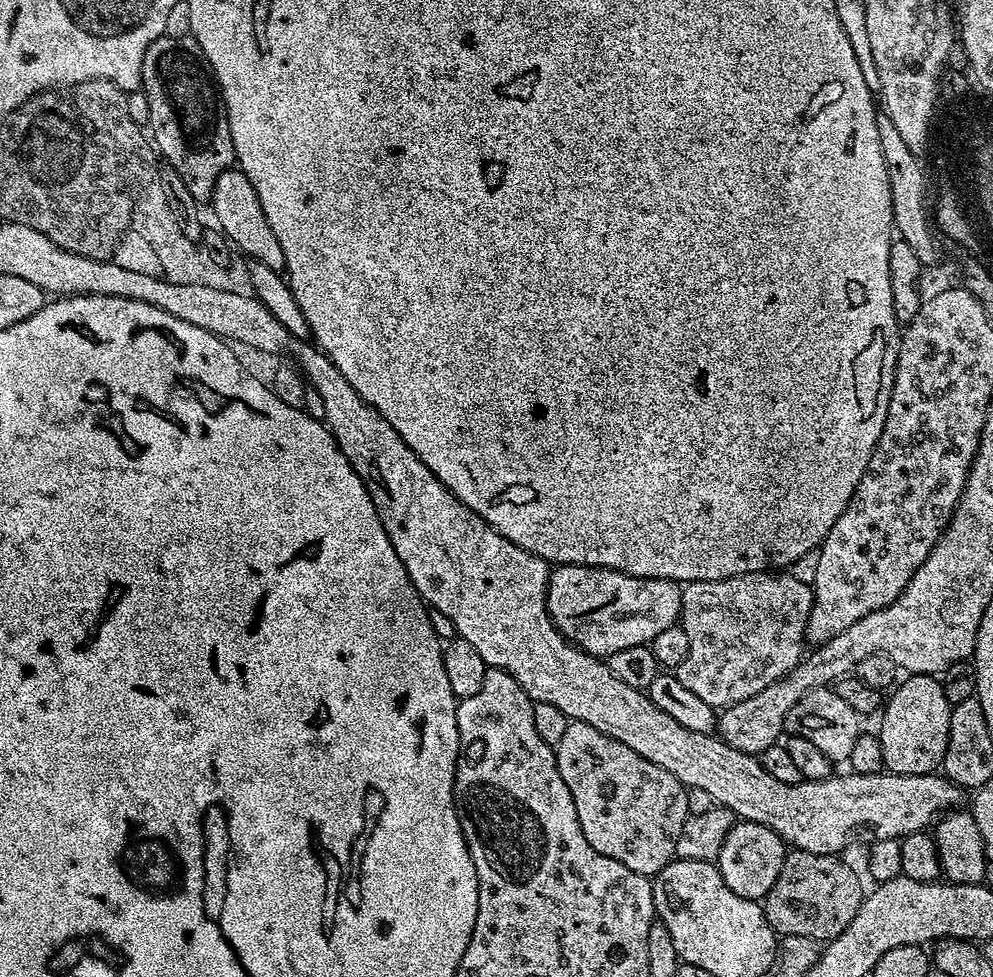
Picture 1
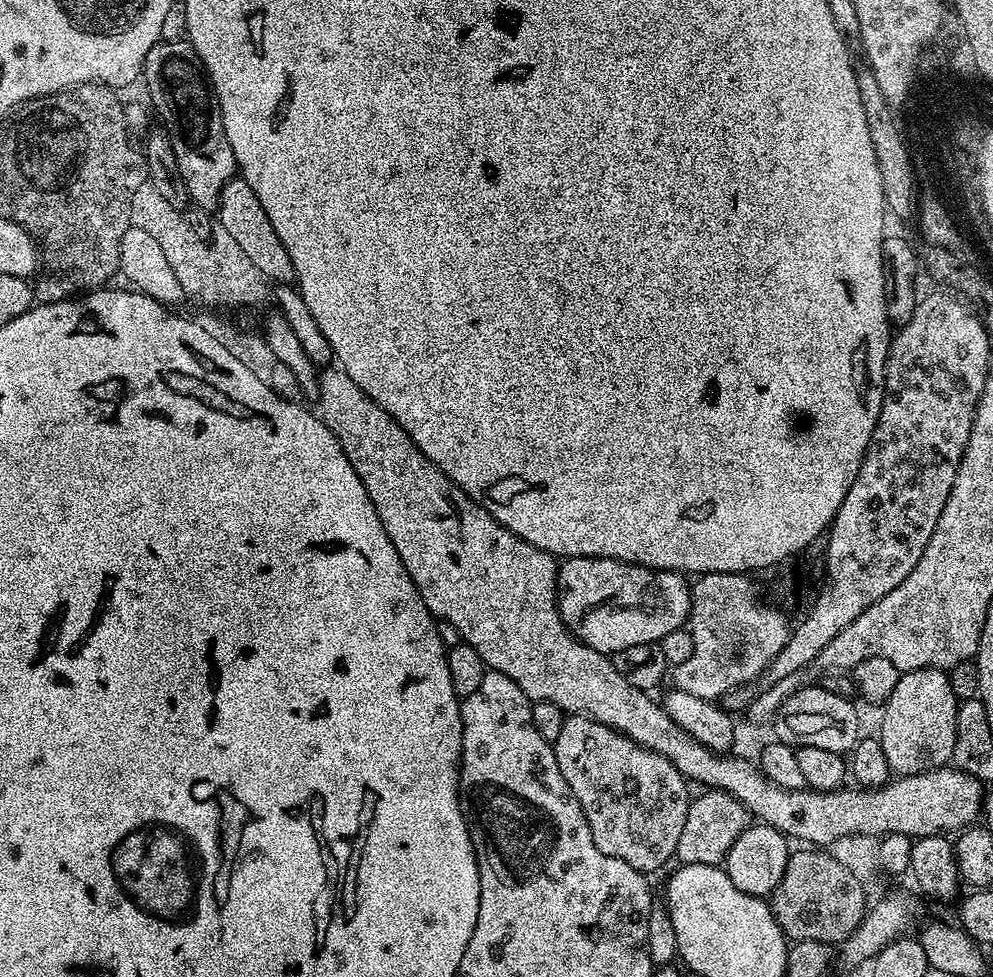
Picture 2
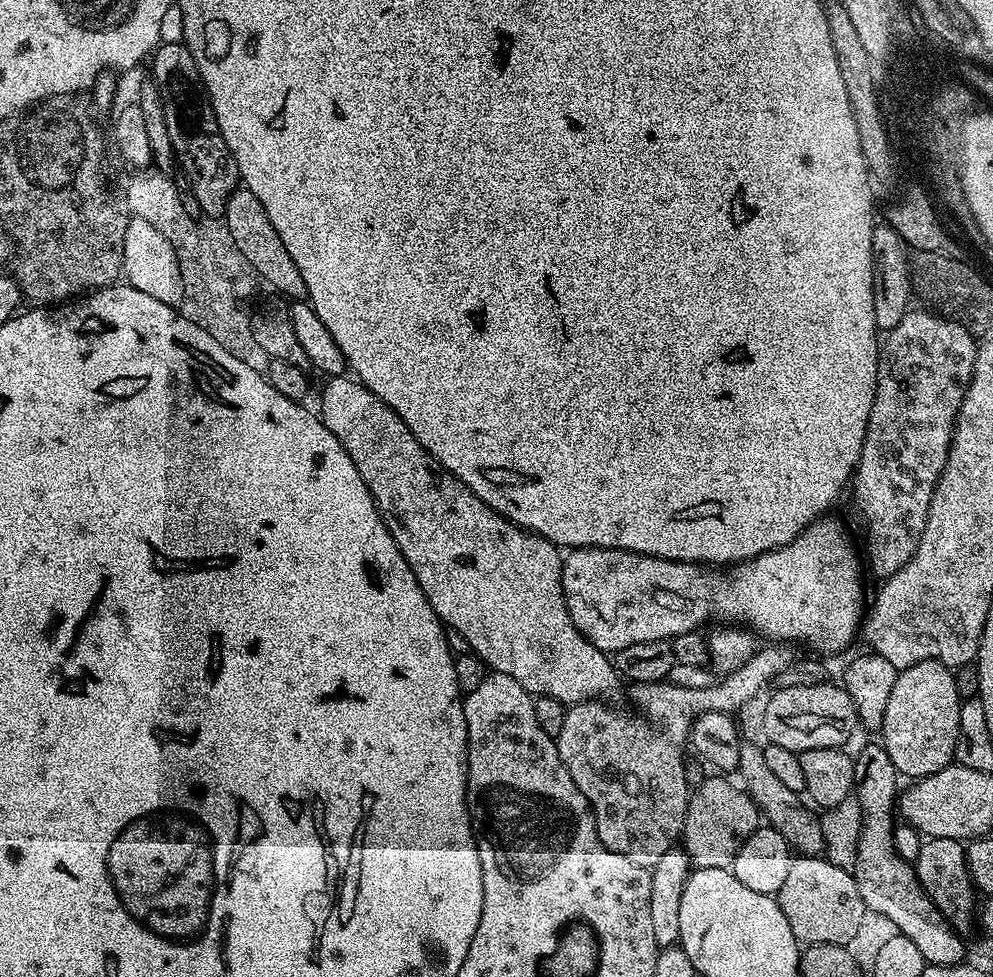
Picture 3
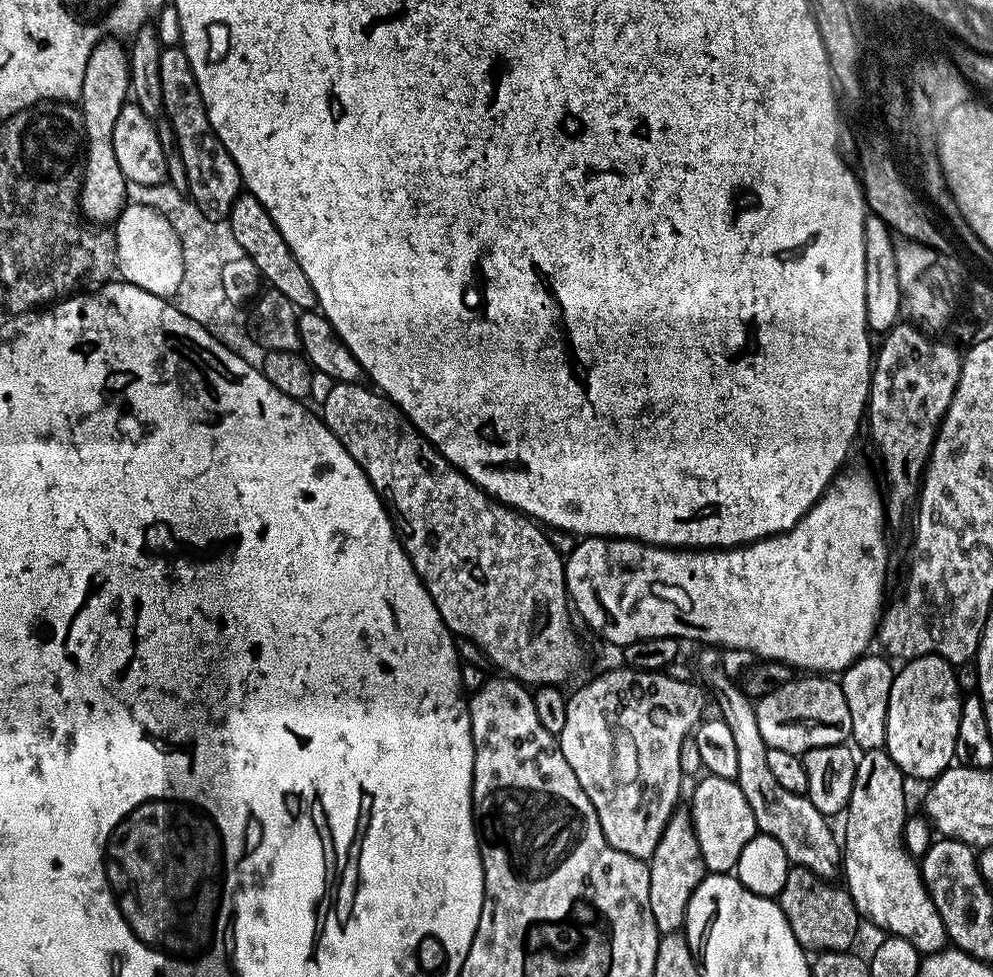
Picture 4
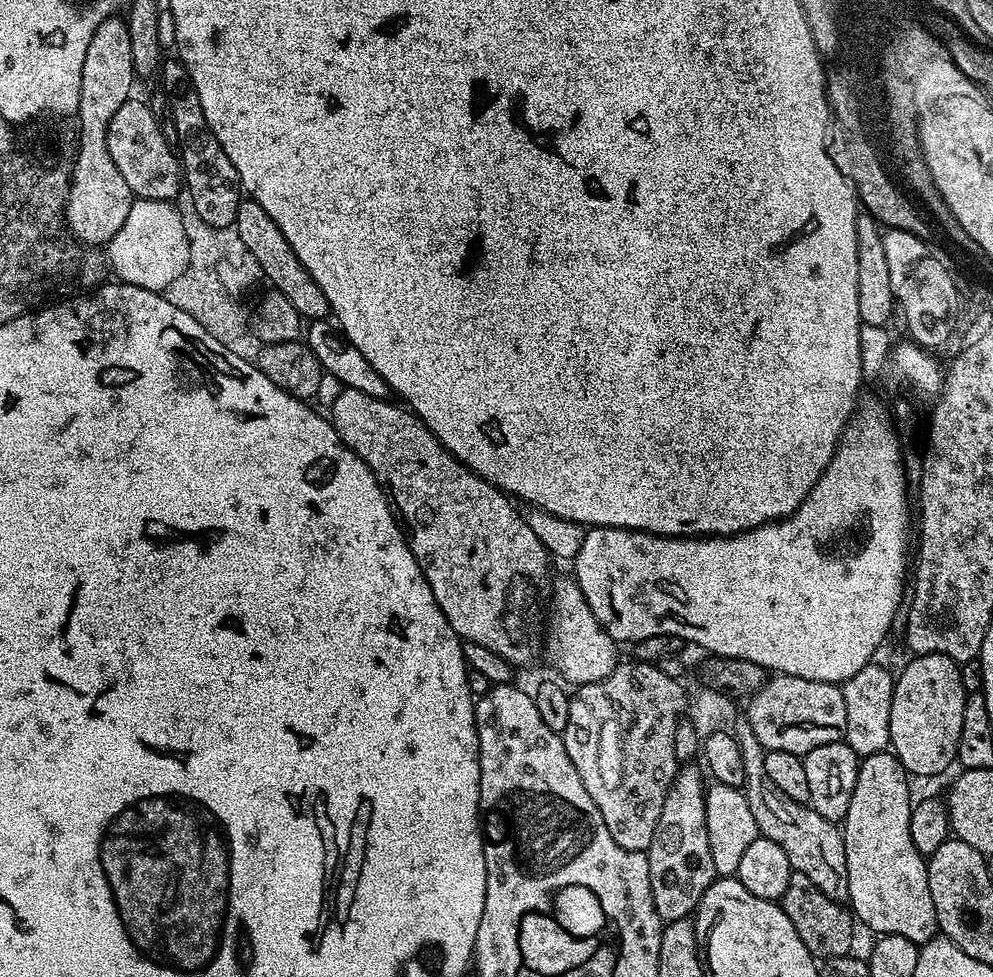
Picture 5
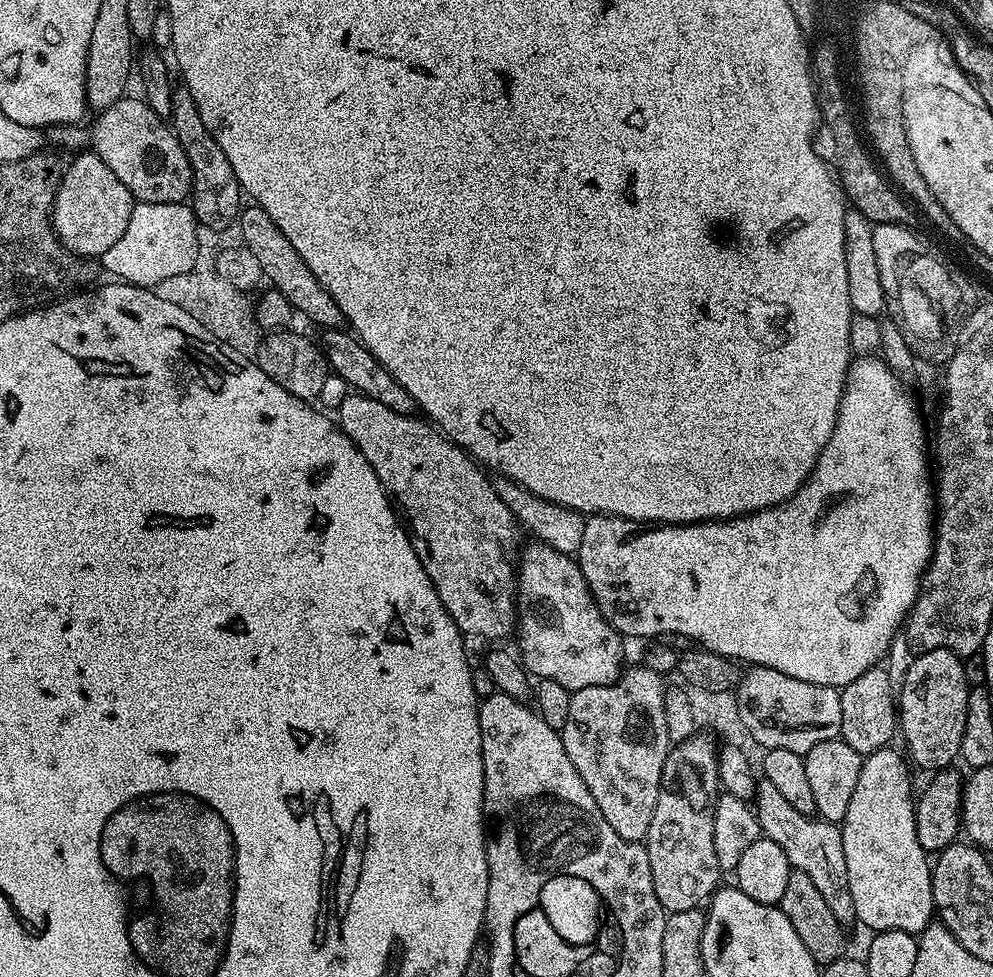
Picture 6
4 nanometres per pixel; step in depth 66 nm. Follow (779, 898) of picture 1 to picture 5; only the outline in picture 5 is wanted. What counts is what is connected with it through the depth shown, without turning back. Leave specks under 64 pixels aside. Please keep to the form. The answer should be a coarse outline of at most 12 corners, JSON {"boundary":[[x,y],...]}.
{"boundary":[[802,872],[778,901],[802,946],[847,956],[854,916]]}

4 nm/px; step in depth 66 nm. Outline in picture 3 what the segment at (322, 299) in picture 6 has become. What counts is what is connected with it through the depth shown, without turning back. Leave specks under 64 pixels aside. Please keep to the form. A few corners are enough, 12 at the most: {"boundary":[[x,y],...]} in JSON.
{"boundary":[[240,186],[222,220],[273,293],[307,297],[266,206]]}

